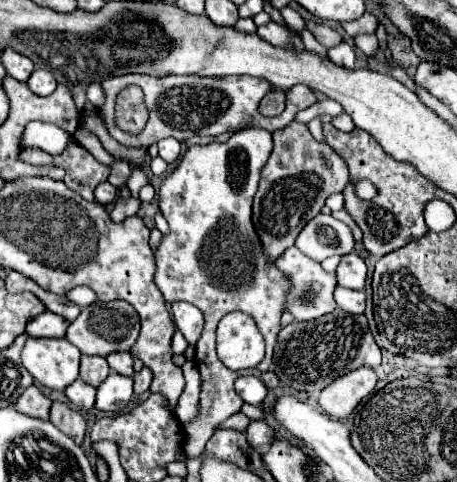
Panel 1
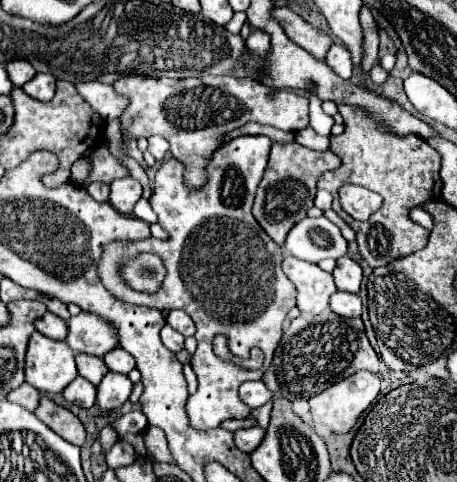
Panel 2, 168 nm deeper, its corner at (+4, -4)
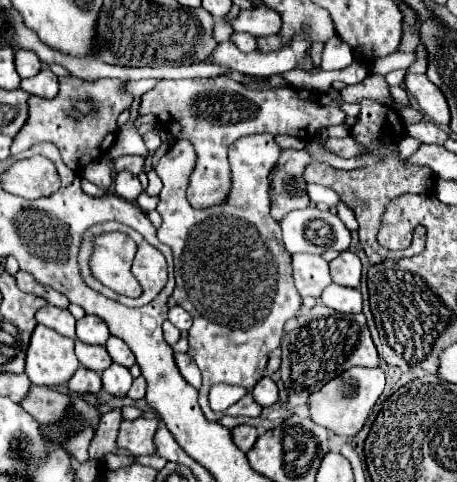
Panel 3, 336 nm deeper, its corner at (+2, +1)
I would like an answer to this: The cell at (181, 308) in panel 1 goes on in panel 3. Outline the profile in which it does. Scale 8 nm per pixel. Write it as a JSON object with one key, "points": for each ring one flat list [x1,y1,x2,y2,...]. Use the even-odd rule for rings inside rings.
{"points":[[173,306,169,310,169,320,179,328,179,330,189,330,191,328,191,316,181,308,181,306]]}

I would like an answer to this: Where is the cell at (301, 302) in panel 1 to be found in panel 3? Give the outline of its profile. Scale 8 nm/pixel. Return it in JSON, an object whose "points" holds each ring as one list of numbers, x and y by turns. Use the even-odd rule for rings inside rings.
{"points":[[295,254,293,256,293,278,301,296,321,298,321,292,333,282,329,274,329,264,315,254]]}

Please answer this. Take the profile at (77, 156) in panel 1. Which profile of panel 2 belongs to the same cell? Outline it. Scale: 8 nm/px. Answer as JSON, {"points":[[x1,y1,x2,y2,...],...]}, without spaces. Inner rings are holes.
{"points":[[103,145,103,161,91,161,91,163,93,163,93,171,87,177,85,185,89,185,91,181,111,183,119,177,129,177,129,171,125,169,125,165,109,151,107,145]]}

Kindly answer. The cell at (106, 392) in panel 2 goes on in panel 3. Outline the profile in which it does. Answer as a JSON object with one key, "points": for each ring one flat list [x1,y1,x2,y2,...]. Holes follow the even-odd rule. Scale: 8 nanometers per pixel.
{"points":[[111,364,101,374,101,378,103,378,103,390,109,392,111,396,127,396,131,382,133,382,129,368,123,368,123,366,117,366,117,364]]}

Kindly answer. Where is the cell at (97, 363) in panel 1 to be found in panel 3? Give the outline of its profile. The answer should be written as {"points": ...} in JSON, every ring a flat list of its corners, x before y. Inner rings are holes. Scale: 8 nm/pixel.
{"points":[[77,340,77,342,75,342,75,354,77,354,79,362,81,362,85,368,95,370,95,372,99,372,99,374,113,364,113,360,111,360,111,356,107,354,105,346,89,346,89,344,83,344,83,342]]}

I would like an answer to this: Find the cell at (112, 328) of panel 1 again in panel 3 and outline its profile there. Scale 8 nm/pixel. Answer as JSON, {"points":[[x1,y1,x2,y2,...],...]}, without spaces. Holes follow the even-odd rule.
{"points":[[83,316,81,320,77,320,77,340,85,342,85,344,103,346,109,336,111,334,107,330,107,324,103,320,99,320,97,316]]}

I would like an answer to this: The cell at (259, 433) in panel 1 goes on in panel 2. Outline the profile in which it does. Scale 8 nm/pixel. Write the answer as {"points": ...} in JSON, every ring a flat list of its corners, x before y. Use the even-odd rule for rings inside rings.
{"points":[[251,427,251,429,237,429,233,435,235,435,237,449,241,449,243,453,251,453,263,441,265,431,261,427]]}

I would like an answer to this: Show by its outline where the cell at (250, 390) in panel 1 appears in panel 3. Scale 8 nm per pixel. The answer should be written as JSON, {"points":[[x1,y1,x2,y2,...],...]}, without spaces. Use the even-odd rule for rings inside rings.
{"points":[[267,376,261,378,261,380,255,384,255,388,251,390,251,394,253,394,255,402,261,404,261,406,271,406,271,404,275,404,275,402,279,400,277,384,275,384,271,378,267,378]]}

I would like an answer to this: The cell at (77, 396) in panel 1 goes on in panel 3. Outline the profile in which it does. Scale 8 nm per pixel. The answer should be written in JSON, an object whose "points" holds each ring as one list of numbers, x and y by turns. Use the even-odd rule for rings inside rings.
{"points":[[81,366,69,380,69,390,75,394,97,394,101,390,101,376]]}

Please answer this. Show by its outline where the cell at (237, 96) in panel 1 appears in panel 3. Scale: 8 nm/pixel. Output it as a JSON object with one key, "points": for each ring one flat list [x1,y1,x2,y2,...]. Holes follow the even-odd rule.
{"points":[[229,76,219,78,193,78,193,80,159,80,157,86,141,96,139,114,155,114,161,128,165,128,175,140,189,140,197,152,195,168,189,176,187,200,193,208,207,208,223,202,229,188,229,162,227,148,237,138,257,132,289,134,303,140,315,138,321,126,343,124,345,114,337,104,321,104,309,100,309,92,281,86,253,90]]}

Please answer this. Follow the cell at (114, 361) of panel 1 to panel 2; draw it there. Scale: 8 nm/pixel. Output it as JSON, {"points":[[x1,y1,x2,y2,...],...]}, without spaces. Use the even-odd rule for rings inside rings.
{"points":[[121,347,119,349,113,349,113,351,109,351,105,357,105,363,107,363,107,367,109,367,109,371,117,371,117,373,129,373,131,369,135,369,135,359,127,353,127,351,123,351]]}

